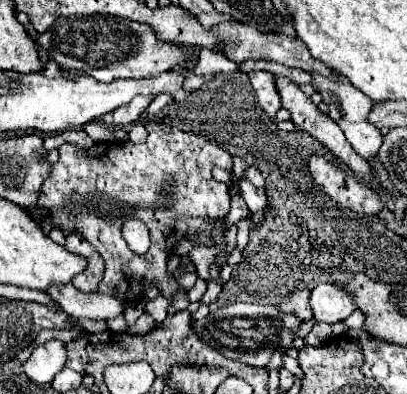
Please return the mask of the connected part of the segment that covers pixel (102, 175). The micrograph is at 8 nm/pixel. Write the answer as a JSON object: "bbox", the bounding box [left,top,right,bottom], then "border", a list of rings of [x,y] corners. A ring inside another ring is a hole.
{"bbox":[29,123,233,303],"border":[[[147,123],[149,137],[143,143],[95,143],[89,149],[81,149],[73,143],[63,143],[59,147],[59,161],[53,165],[49,177],[41,185],[41,195],[37,201],[37,207],[29,211],[29,215],[37,221],[45,215],[51,221],[51,227],[57,227],[65,233],[79,233],[83,239],[87,239],[93,249],[103,257],[105,261],[105,279],[99,283],[99,293],[109,294],[118,298],[122,303],[136,302],[145,295],[147,287],[159,289],[163,297],[171,297],[179,283],[167,275],[167,259],[173,247],[187,237],[193,237],[197,231],[213,231],[215,233],[215,249],[219,251],[217,265],[225,265],[225,243],[223,223],[207,223],[205,215],[209,217],[225,217],[229,213],[229,191],[225,183],[219,183],[211,177],[211,169],[215,165],[219,167],[233,167],[233,157],[219,149],[215,143],[209,143],[201,135],[185,133],[169,125],[161,123]],[[125,217],[137,217],[149,227],[151,235],[151,247],[145,255],[137,255],[129,249],[129,245],[121,237],[121,227],[125,223]]]}

